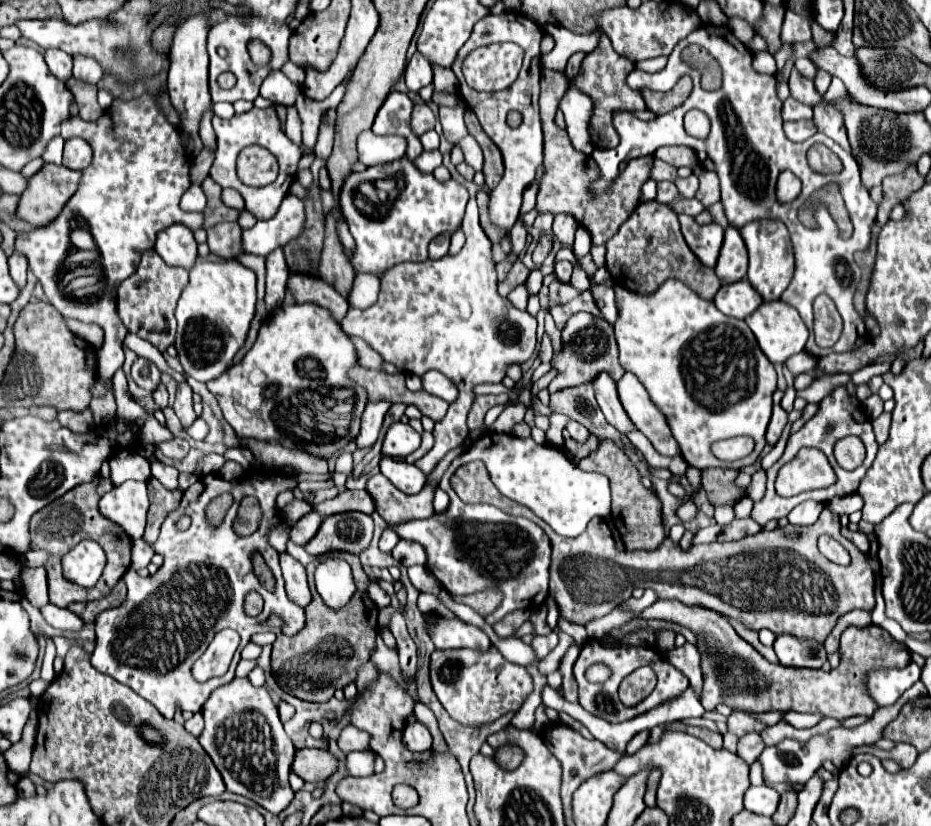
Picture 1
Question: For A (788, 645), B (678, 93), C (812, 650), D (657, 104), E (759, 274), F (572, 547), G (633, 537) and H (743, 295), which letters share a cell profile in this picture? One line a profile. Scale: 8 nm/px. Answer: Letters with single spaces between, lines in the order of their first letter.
A C
B D
E
F
G
H

